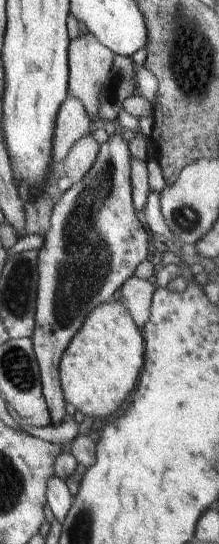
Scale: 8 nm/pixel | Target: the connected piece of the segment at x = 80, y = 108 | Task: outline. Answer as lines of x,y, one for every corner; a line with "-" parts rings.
67,97
58,107
58,115
54,123
52,163
55,166
61,167
76,141
90,134
90,127
92,127
92,122
83,103
74,97

